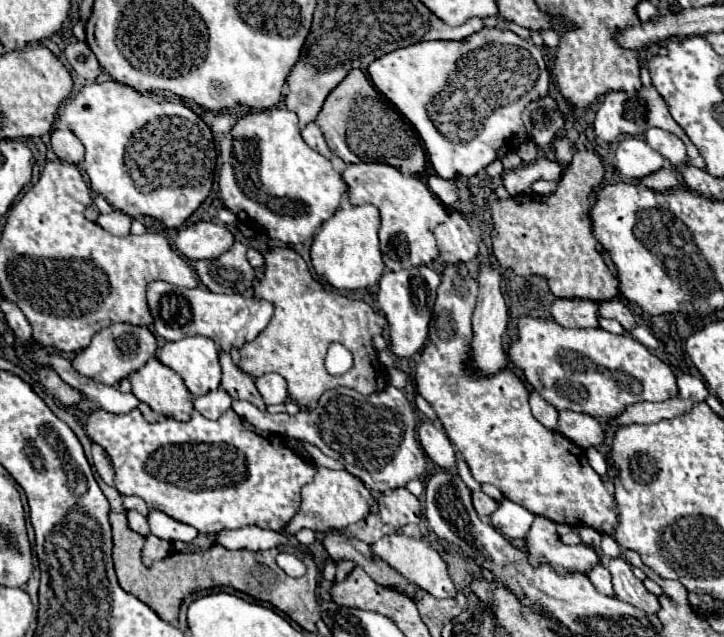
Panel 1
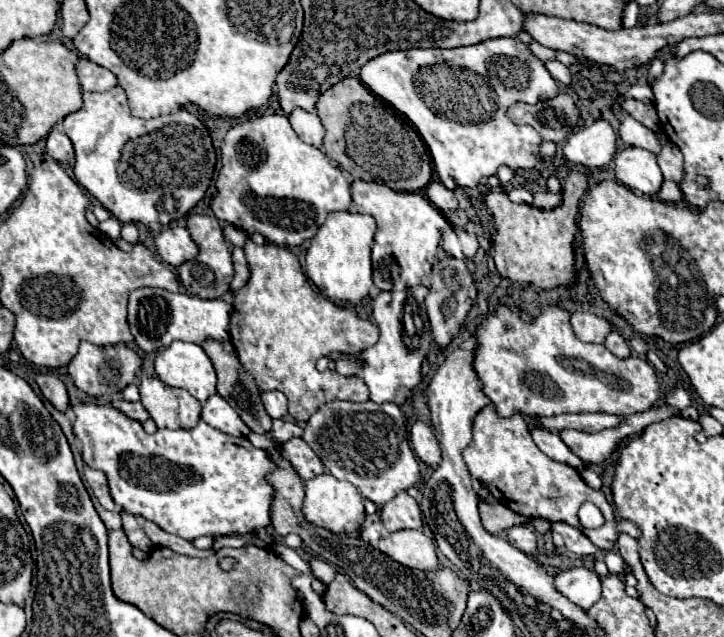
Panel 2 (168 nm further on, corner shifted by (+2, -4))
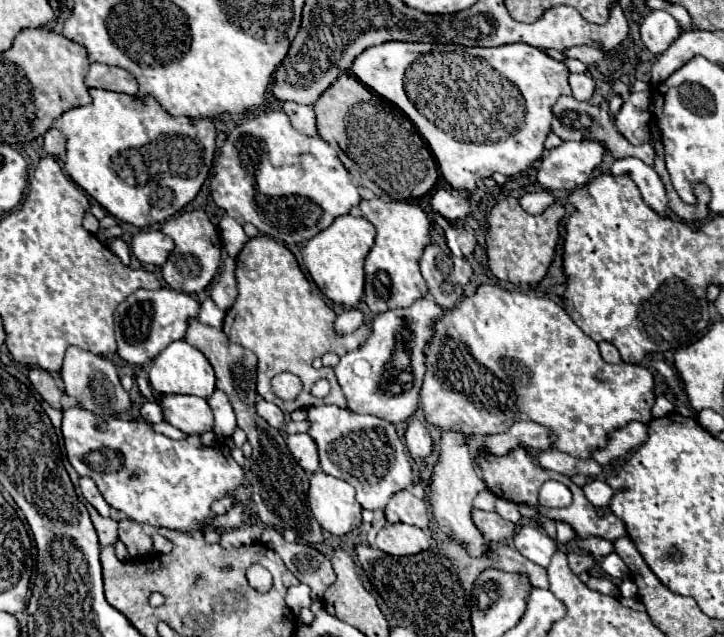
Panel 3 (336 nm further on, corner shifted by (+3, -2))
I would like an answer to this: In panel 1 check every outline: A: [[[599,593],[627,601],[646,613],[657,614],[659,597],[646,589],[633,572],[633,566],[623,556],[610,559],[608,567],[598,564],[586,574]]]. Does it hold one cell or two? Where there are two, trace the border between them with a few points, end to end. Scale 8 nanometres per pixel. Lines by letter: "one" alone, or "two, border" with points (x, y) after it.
A: two, border (608, 568), (612, 582), (614, 595)

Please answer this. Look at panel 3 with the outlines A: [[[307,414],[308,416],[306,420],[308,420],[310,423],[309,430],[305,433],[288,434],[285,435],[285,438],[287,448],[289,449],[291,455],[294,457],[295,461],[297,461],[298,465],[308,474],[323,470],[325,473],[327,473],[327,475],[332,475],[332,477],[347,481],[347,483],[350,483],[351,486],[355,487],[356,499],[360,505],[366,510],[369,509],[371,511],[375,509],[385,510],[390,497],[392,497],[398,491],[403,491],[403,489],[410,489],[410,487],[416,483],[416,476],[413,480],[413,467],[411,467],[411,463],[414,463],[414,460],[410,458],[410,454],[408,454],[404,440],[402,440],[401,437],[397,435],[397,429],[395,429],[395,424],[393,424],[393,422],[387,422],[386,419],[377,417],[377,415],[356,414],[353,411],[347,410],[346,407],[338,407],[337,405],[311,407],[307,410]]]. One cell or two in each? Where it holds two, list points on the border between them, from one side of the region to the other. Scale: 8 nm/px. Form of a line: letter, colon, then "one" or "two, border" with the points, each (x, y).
A: two, border (305, 432), (315, 444), (320, 469)

